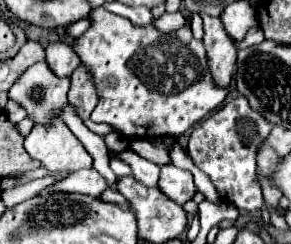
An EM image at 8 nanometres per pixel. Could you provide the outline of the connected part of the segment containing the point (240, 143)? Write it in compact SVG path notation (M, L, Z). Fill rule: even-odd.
M240 96L228 102L224 108L206 118L194 128L188 140L188 154L196 168L210 176L218 194L224 202L234 204L240 210L260 210L264 206L260 184L256 182L256 150L262 140L270 134L270 122L254 112L248 102Z

